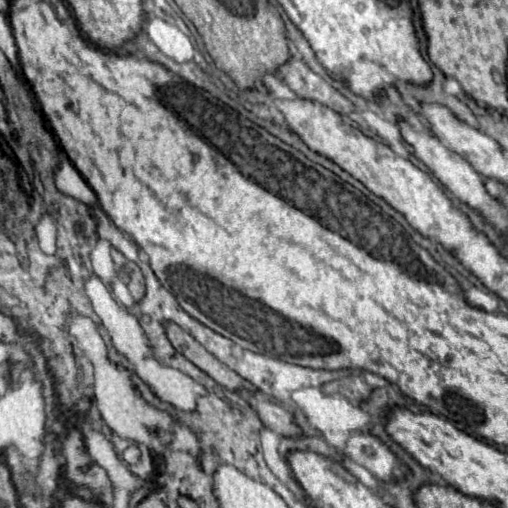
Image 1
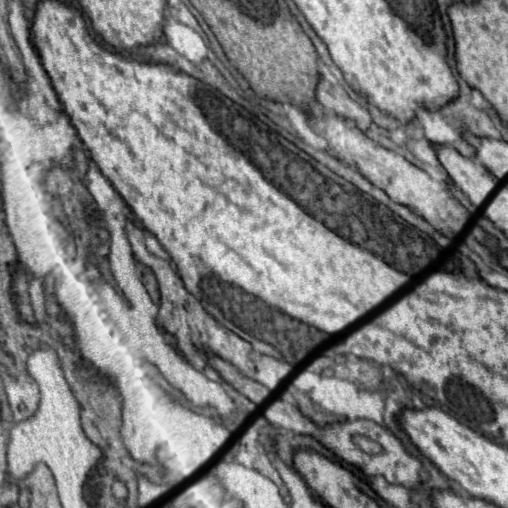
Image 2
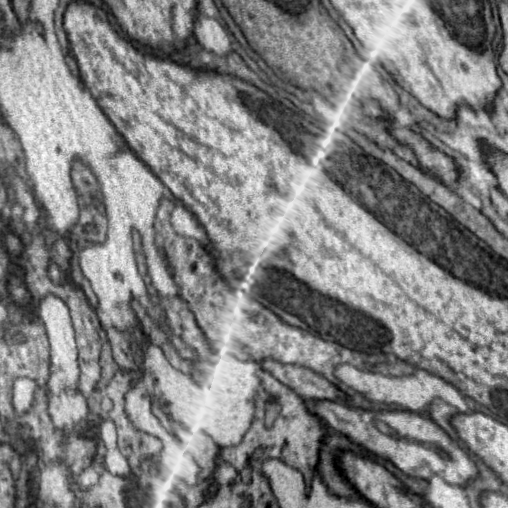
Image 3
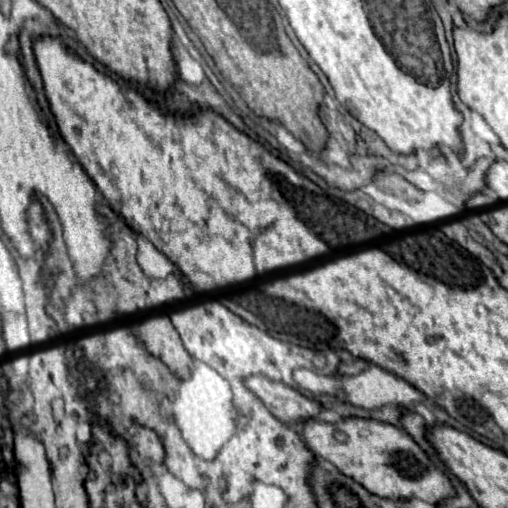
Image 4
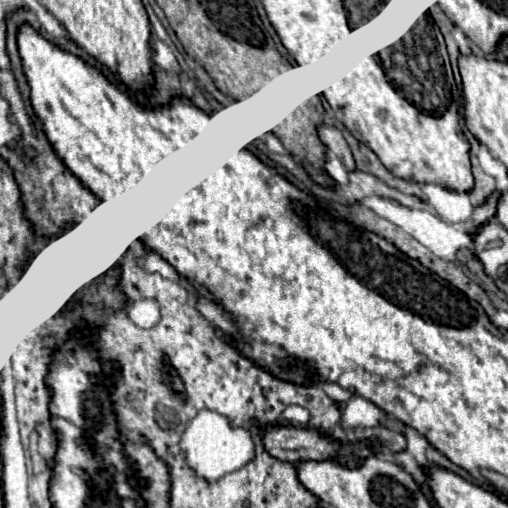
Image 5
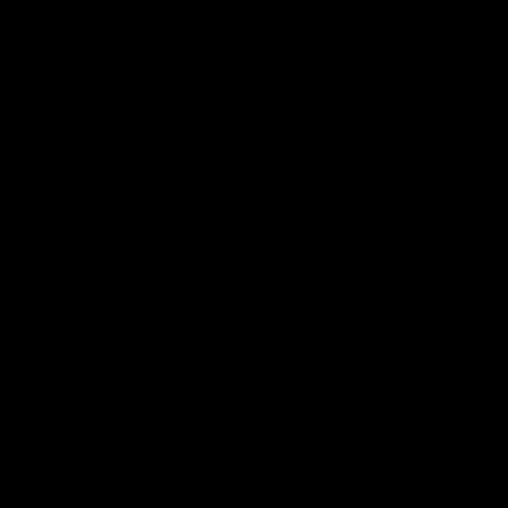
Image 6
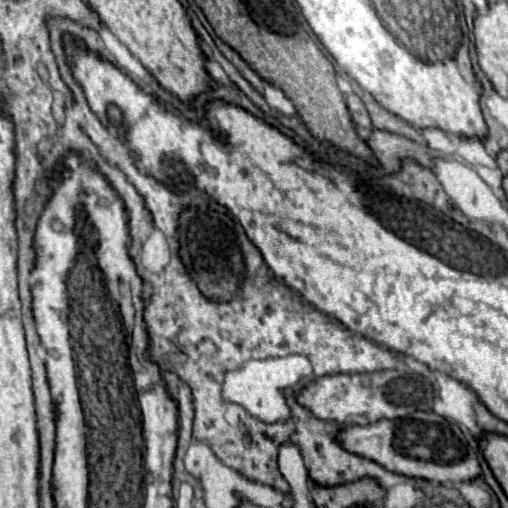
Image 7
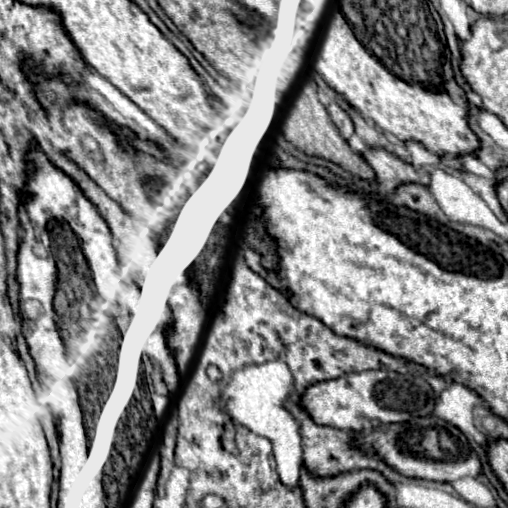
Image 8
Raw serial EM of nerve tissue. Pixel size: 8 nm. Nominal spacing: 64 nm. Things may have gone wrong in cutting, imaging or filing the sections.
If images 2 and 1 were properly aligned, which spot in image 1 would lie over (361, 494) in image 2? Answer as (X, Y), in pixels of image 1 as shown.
(363, 501)

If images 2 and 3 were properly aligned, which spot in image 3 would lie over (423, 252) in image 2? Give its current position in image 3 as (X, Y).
(444, 233)

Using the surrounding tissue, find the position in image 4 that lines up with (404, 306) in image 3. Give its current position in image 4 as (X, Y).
(354, 296)

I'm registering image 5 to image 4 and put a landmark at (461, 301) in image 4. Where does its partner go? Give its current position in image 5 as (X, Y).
(445, 334)

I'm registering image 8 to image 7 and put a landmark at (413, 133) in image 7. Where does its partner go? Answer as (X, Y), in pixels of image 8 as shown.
(393, 137)

